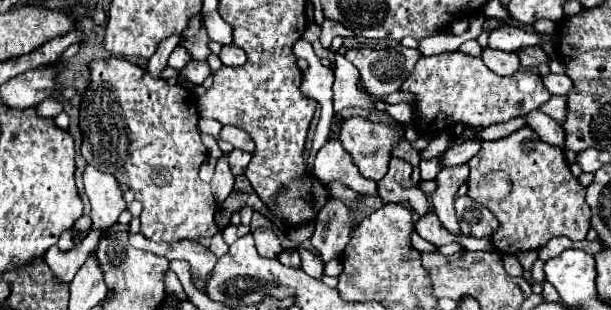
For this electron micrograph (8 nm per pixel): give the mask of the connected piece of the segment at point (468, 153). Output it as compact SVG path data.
M465 140L459 146L451 146L443 156L443 166L457 166L469 162L481 150L481 140Z

